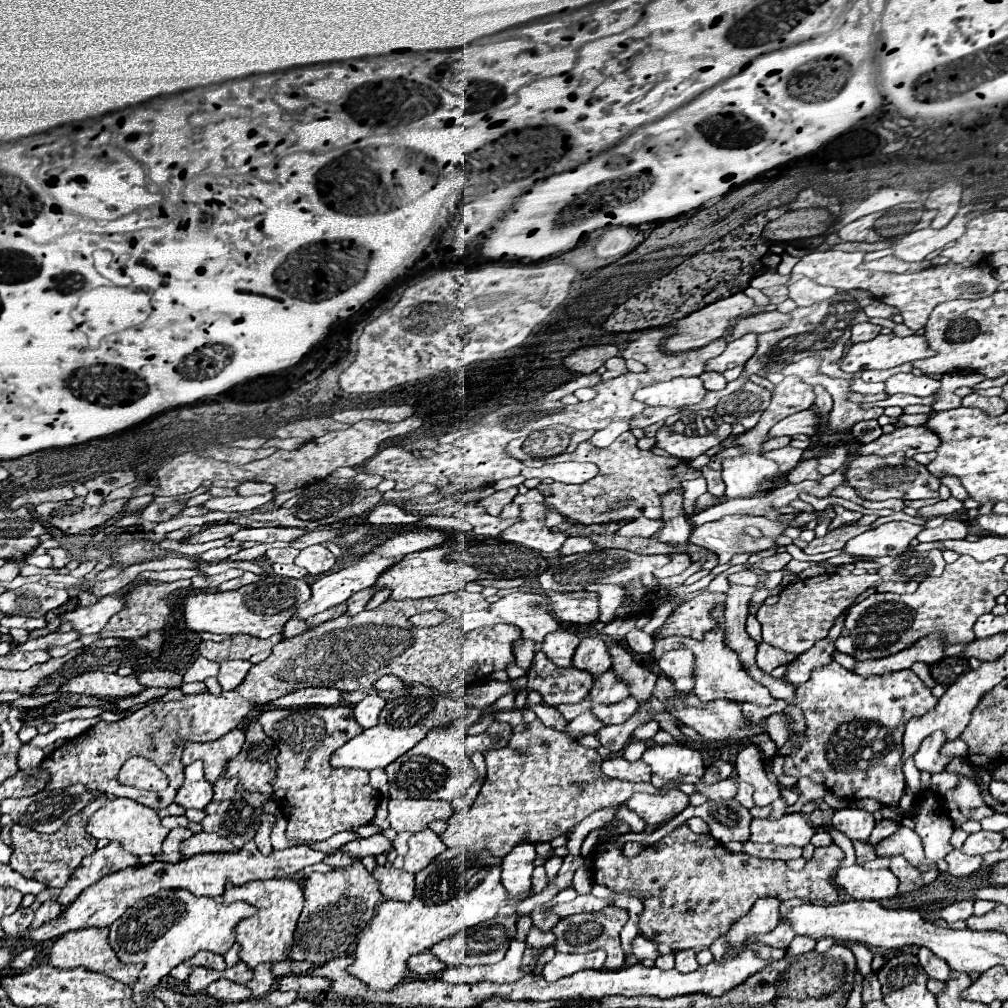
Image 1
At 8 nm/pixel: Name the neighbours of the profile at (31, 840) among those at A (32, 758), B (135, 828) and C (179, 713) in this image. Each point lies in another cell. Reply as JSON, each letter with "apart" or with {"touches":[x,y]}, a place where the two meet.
{"A":"apart","B":{"touches":[90,816]},"C":{"touches":[107,794]}}

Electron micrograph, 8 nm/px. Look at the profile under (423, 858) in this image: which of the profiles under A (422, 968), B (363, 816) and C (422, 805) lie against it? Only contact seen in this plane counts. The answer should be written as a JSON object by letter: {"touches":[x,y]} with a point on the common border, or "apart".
{"A":"apart","B":"apart","C":{"touches":[420,830]}}

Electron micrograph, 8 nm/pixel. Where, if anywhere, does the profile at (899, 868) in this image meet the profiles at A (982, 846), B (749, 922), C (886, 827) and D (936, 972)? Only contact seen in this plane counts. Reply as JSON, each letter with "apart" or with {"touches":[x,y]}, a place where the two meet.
{"A":"apart","B":"apart","C":"apart","D":"apart"}

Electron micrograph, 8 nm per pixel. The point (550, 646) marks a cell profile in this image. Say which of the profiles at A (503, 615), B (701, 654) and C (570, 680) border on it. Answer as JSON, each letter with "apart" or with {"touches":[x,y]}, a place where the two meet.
{"A":{"touches":[549,633]},"B":"apart","C":{"touches":[553,661]}}

